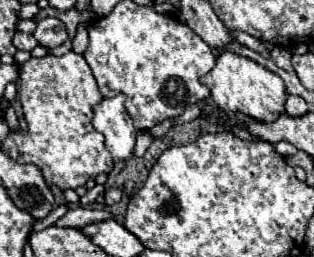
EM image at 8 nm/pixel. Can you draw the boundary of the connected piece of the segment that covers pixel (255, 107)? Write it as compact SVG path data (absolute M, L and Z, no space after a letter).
M224 51L216 59L216 67L210 73L206 73L200 79L200 83L212 91L212 101L220 109L224 109L228 115L234 115L236 111L240 111L244 115L250 115L258 121L268 123L268 121L276 121L280 113L284 113L284 103L288 95L286 95L282 77L278 77L276 73L258 65L256 61L242 57L234 51Z

